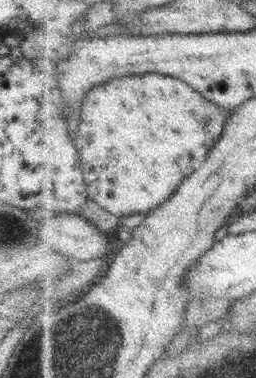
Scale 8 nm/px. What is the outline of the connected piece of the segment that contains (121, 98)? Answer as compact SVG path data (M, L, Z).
M160 72L151 76L125 76L123 80L111 80L95 88L95 92L87 96L81 132L76 129L79 136L75 136L83 155L91 201L121 218L133 214L144 217L161 208L195 170L205 166L213 147L224 135L231 115L232 110L220 108L187 81Z

